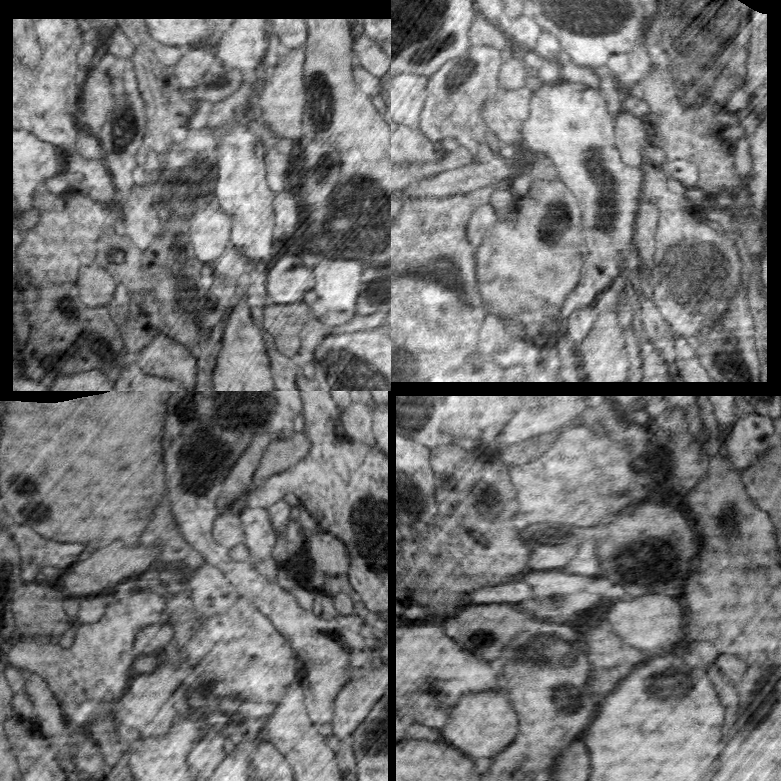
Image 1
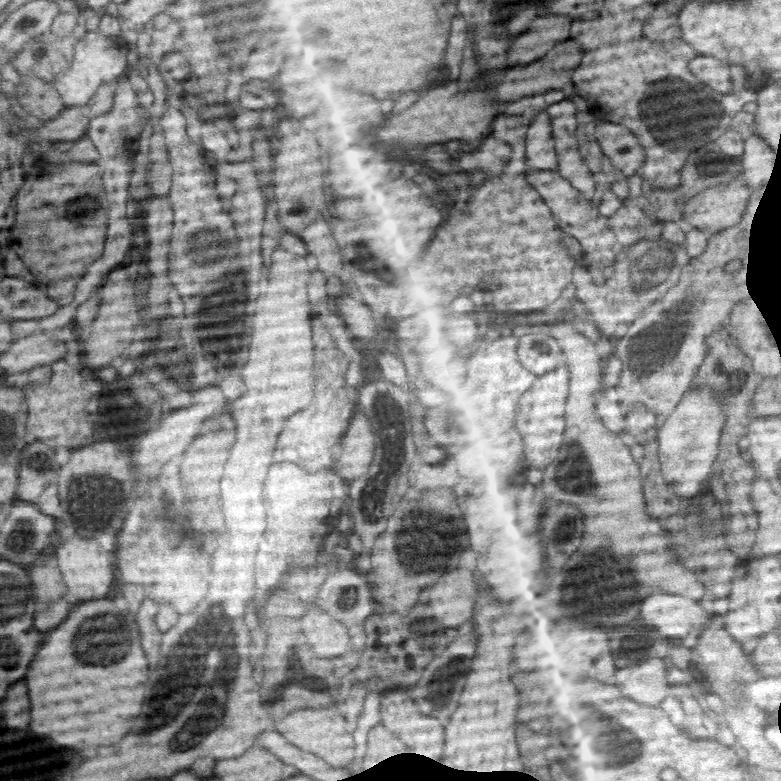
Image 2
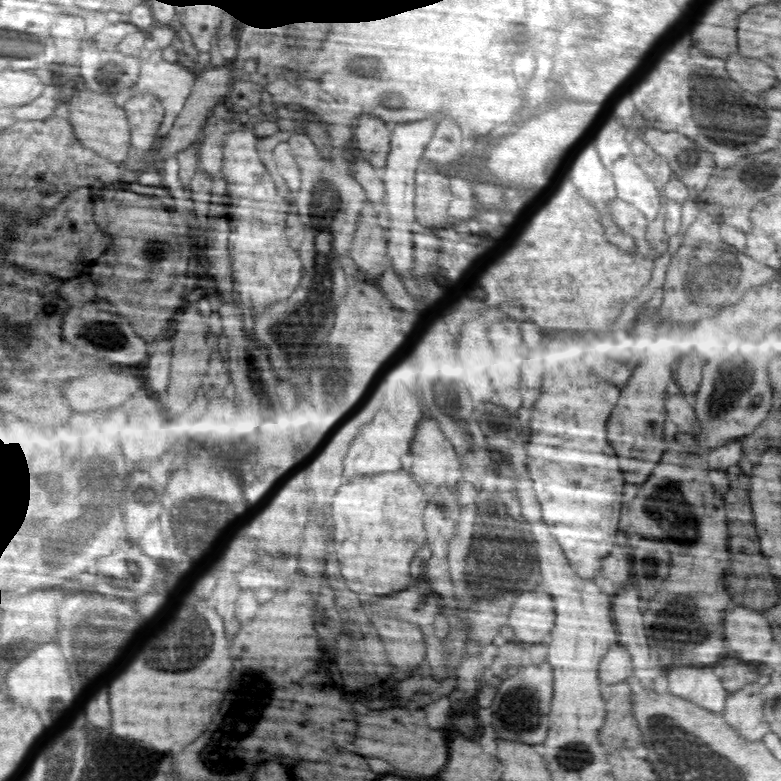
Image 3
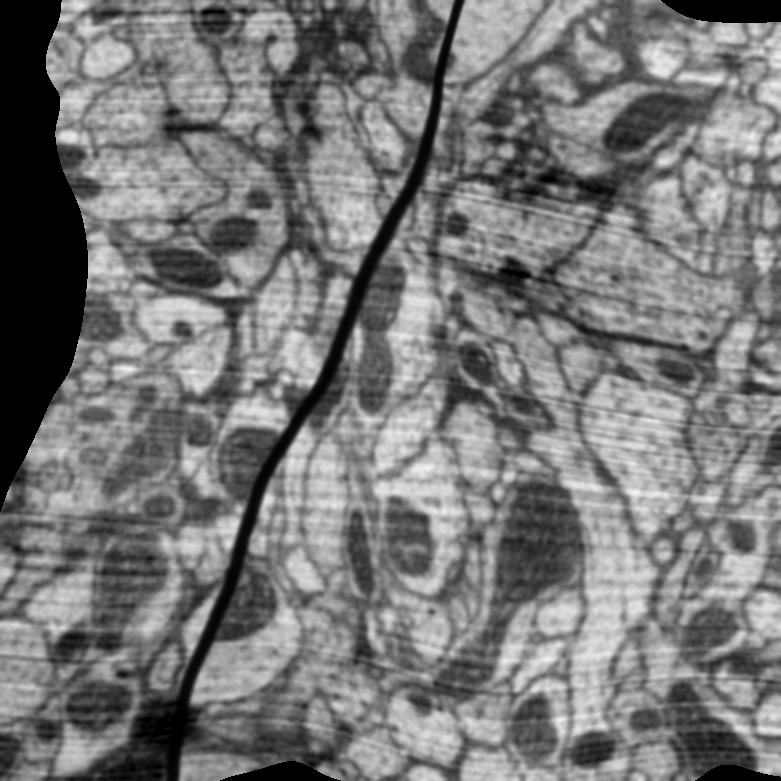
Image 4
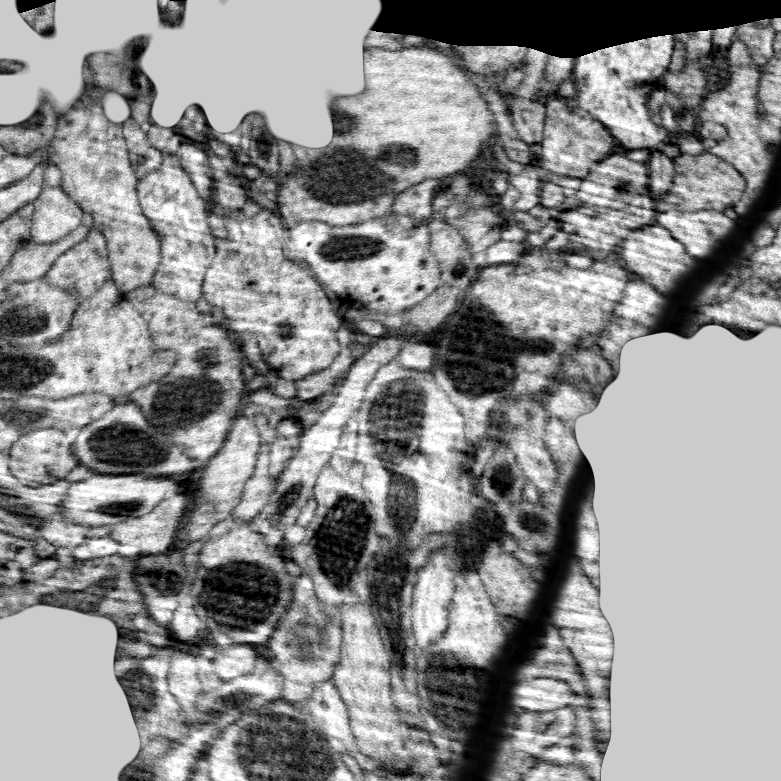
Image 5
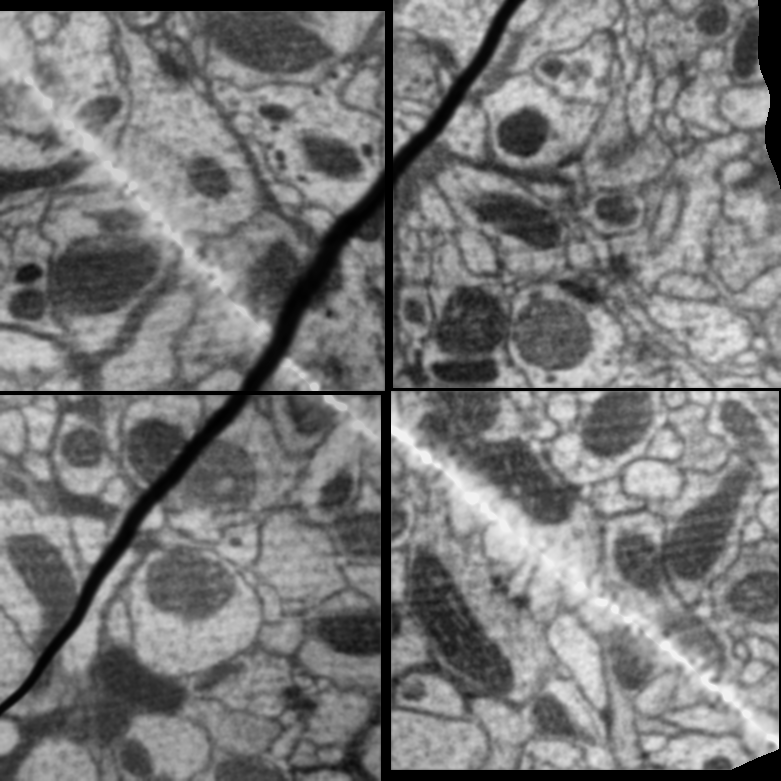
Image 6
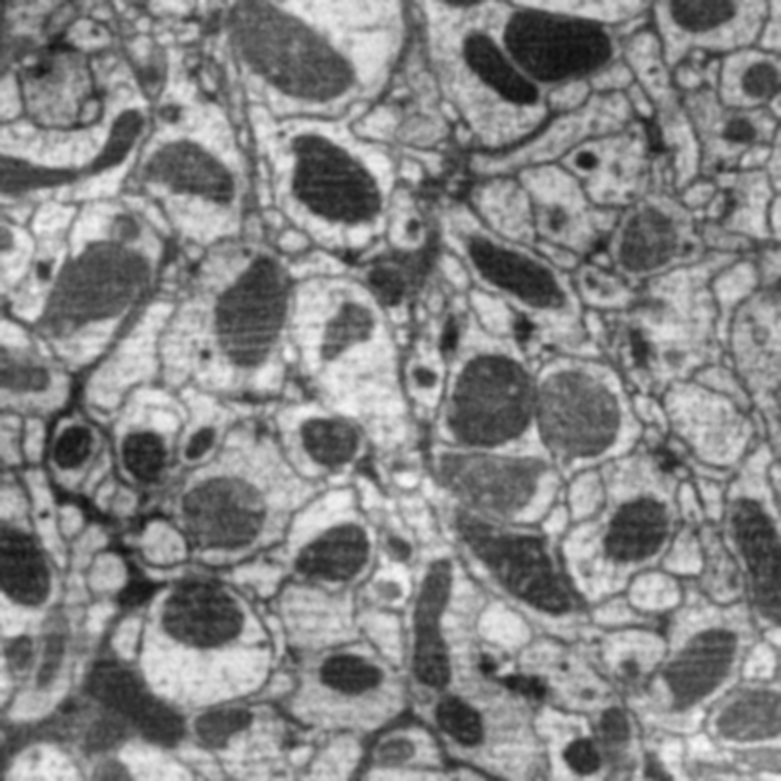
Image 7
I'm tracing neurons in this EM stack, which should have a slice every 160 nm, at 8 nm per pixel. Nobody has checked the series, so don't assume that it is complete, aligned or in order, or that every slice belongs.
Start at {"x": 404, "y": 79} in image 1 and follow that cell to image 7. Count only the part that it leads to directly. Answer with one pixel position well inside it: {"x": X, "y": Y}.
{"x": 1, "y": 100}

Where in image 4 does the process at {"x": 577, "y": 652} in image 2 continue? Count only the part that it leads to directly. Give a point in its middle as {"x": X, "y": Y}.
{"x": 739, "y": 685}

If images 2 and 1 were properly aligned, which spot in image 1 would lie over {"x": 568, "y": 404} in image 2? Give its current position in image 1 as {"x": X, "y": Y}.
{"x": 314, "y": 58}

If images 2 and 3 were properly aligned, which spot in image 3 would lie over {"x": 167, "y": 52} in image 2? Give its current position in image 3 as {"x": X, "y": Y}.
{"x": 240, "y": 85}

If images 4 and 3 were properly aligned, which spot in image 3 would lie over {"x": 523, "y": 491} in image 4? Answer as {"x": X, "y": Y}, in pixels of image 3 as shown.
{"x": 476, "y": 507}

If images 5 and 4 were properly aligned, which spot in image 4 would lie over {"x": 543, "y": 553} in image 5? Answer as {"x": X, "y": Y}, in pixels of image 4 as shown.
{"x": 504, "y": 416}

